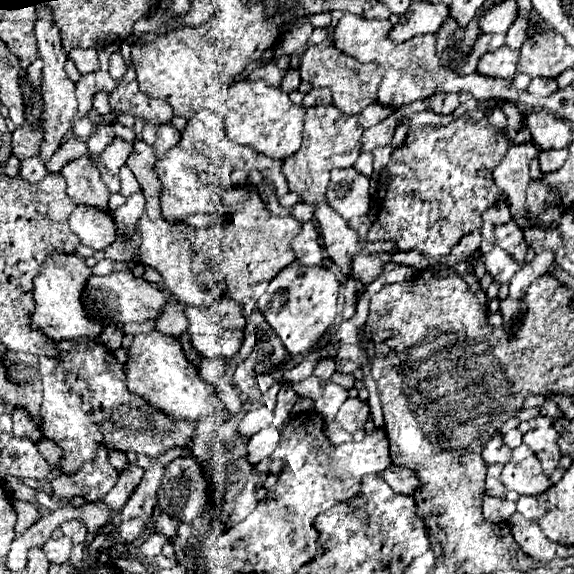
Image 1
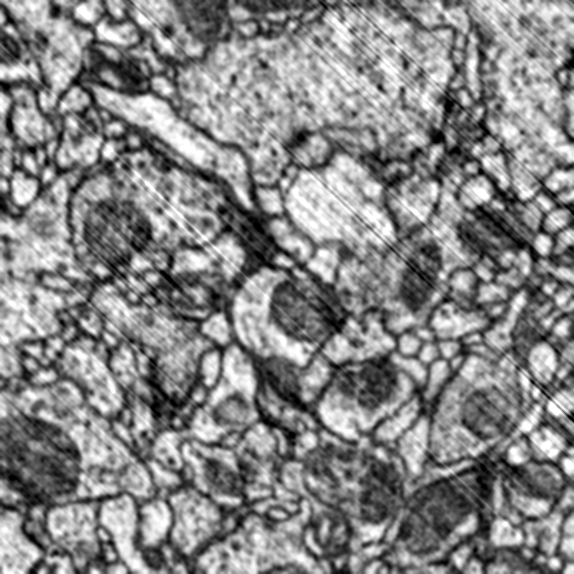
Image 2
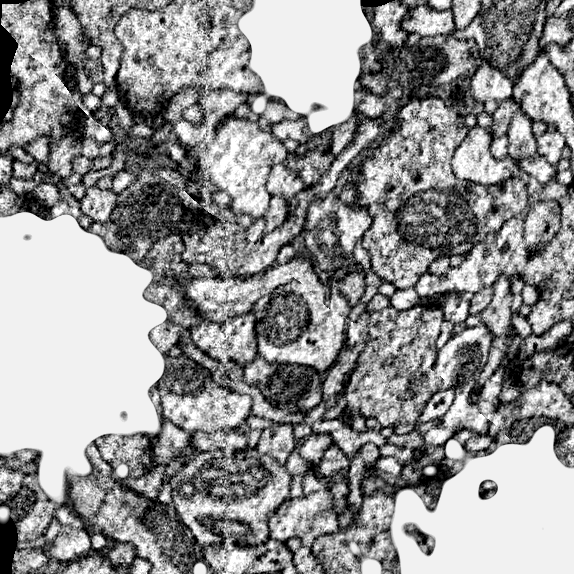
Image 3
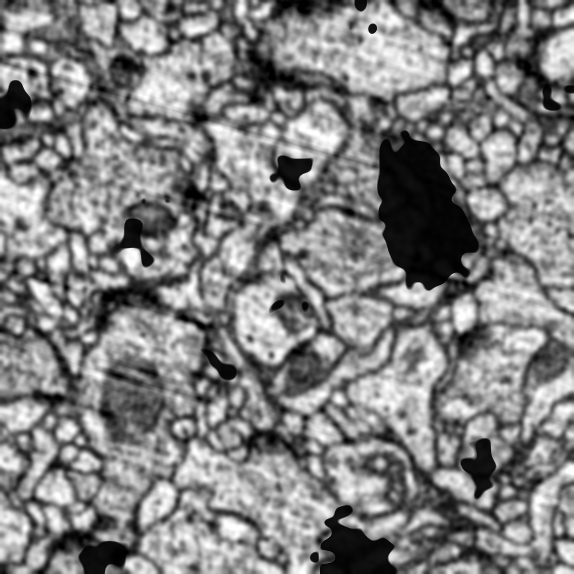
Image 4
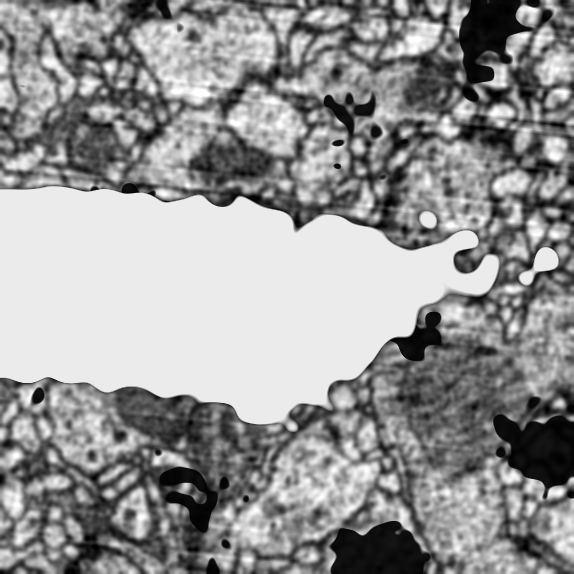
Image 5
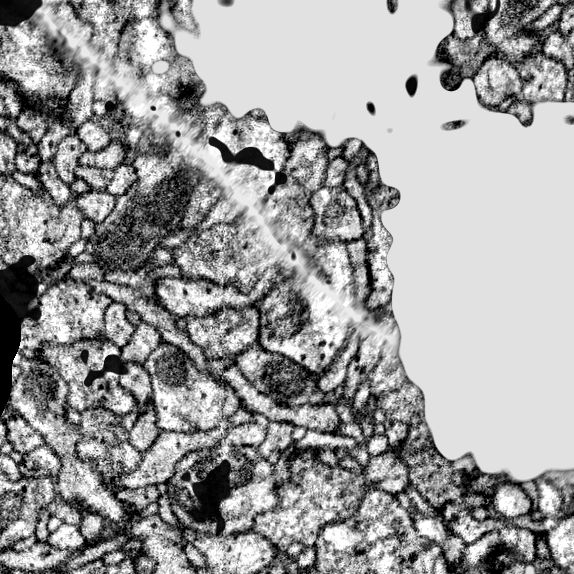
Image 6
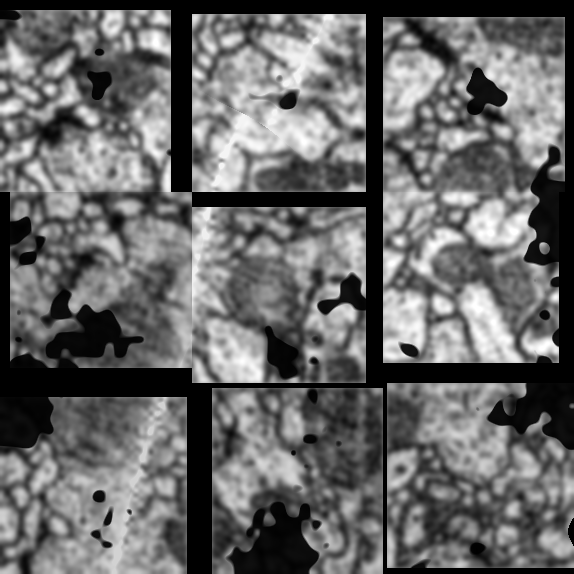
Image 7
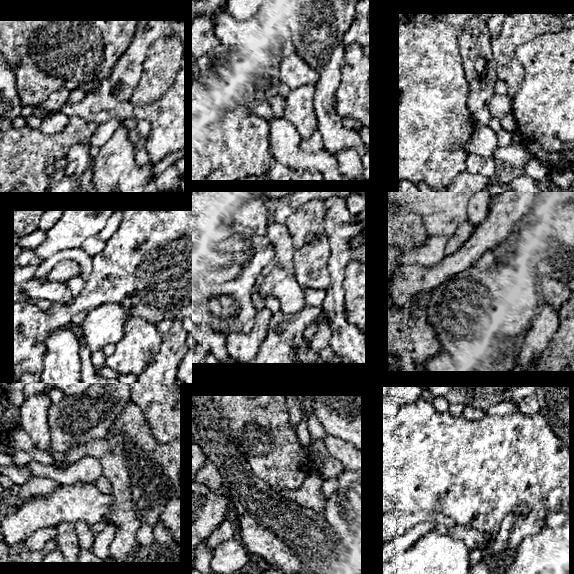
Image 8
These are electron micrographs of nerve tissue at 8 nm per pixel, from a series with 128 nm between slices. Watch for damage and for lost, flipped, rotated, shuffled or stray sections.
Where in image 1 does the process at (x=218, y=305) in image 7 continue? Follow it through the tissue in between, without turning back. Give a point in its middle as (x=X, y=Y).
(x=306, y=245)

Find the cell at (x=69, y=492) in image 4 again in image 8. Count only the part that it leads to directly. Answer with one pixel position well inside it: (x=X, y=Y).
(x=105, y=325)

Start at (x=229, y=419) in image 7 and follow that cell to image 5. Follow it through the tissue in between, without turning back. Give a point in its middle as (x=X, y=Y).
(x=342, y=398)

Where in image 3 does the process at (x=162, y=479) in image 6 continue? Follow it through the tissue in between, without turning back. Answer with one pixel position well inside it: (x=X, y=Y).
(x=172, y=439)

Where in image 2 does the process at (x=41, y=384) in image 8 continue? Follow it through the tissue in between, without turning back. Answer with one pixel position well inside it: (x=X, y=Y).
(x=531, y=216)

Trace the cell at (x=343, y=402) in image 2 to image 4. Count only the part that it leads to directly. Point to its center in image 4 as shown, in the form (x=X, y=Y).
(x=400, y=392)

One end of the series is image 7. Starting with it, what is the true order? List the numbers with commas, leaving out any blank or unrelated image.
7, 5, 1, 4, 6, 3, 8, 2

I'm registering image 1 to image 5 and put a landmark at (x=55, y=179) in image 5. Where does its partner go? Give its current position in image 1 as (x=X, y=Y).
(x=58, y=195)

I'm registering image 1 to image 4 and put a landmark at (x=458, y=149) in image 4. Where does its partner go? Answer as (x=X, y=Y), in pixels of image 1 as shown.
(x=118, y=165)

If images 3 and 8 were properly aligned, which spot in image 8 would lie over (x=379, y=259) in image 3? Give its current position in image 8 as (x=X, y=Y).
(x=4, y=87)

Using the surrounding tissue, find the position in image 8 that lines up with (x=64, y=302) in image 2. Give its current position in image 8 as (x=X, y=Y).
(x=124, y=122)

